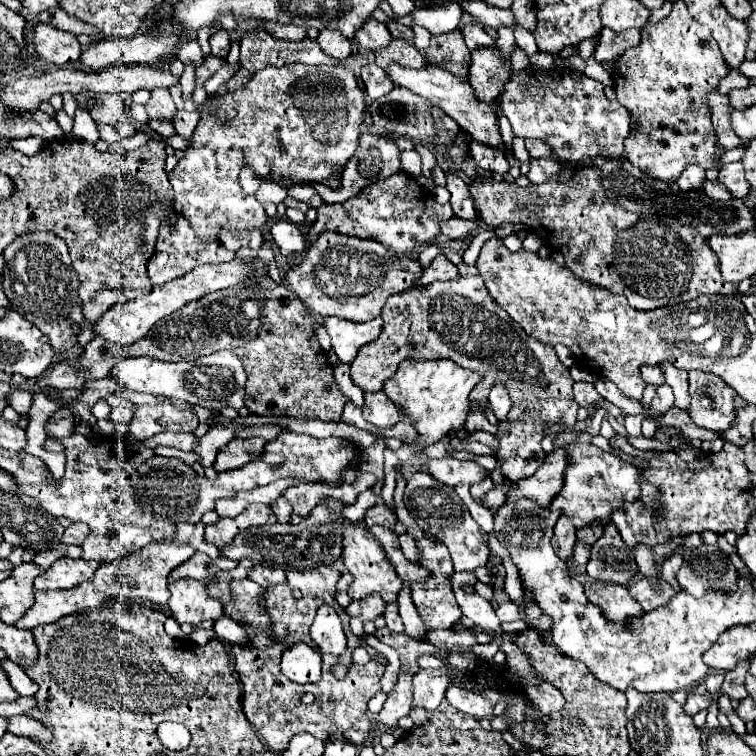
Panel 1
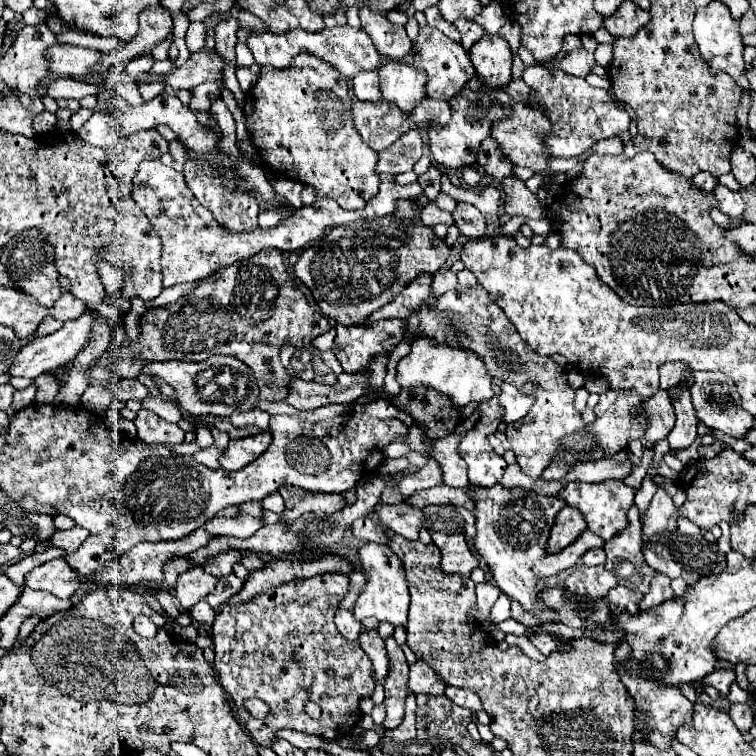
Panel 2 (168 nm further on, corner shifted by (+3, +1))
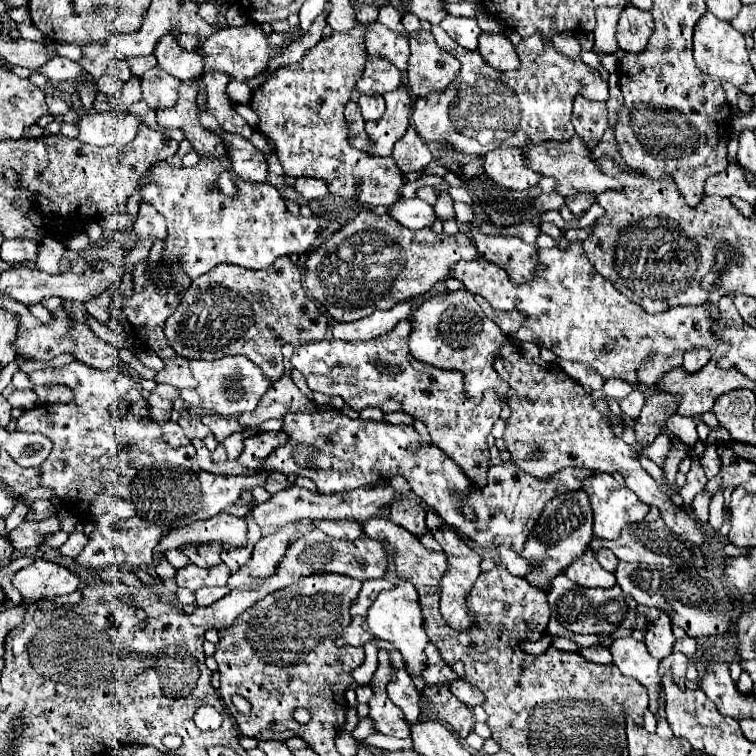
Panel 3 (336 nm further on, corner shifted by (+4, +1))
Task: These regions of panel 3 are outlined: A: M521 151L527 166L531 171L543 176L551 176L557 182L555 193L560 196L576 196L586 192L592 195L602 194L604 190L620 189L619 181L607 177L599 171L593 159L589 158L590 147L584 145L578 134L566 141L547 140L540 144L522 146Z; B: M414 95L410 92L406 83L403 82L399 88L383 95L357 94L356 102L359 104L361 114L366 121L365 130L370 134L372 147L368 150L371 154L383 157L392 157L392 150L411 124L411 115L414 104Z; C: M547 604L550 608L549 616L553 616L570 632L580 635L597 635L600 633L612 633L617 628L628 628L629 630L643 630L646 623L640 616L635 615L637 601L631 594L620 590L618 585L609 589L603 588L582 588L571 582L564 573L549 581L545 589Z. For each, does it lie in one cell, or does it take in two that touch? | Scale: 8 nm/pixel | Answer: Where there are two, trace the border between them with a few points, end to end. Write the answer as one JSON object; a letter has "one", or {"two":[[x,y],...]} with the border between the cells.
{"A":"one","B":{"two":[[382,95],[385,104],[382,116],[366,121]]},"C":"one"}

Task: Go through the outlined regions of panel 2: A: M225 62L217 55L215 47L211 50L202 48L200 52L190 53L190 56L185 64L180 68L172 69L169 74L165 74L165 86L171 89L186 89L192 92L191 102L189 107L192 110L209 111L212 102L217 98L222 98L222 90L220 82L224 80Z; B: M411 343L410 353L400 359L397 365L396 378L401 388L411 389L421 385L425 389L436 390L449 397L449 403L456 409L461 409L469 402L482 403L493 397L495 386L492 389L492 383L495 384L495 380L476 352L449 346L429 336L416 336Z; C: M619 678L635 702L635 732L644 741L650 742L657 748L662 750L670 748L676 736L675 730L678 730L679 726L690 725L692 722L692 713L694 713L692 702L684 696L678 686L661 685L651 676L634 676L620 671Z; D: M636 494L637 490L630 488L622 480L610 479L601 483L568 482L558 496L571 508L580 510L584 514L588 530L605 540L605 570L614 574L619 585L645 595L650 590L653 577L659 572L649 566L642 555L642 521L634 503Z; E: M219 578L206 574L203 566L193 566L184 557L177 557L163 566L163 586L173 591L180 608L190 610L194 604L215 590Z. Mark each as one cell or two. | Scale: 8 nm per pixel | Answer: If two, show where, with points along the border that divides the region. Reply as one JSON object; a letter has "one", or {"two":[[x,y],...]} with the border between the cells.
{"A":{"two":[[219,83],[215,81],[202,82],[191,91]]},"B":"one","C":"one","D":{"two":[[634,505],[629,509],[627,525],[605,541]]},"E":{"two":[[193,567],[186,569],[177,577],[173,590]]}}

